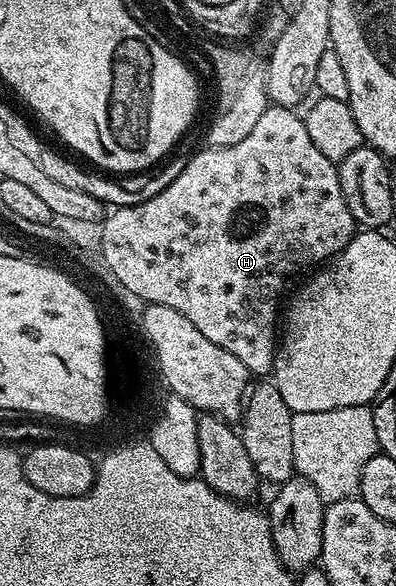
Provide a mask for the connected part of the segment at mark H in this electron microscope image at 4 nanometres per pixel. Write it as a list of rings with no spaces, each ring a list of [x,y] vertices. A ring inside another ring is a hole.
[[[271,105],[267,107],[265,113],[260,116],[260,122],[252,128],[252,133],[248,133],[248,137],[244,137],[244,141],[239,141],[237,145],[228,145],[227,147],[211,147],[206,145],[203,146],[203,148],[203,151],[196,152],[195,155],[183,165],[182,172],[180,172],[174,180],[171,178],[169,182],[167,182],[164,190],[160,193],[156,193],[156,197],[148,197],[148,201],[137,203],[136,205],[113,208],[113,210],[101,220],[100,246],[104,258],[108,263],[108,267],[112,269],[113,273],[116,273],[117,280],[119,280],[129,292],[136,293],[136,297],[140,297],[144,304],[159,303],[160,305],[168,305],[172,309],[176,309],[176,313],[184,313],[184,317],[188,317],[188,321],[192,321],[192,325],[196,325],[196,329],[200,329],[200,333],[204,333],[204,337],[208,337],[208,341],[212,341],[212,345],[220,345],[220,349],[228,349],[228,353],[232,353],[232,357],[236,357],[236,361],[240,361],[240,365],[244,365],[251,376],[262,375],[258,377],[266,377],[269,376],[274,369],[274,352],[276,350],[276,327],[274,331],[274,318],[276,318],[277,315],[279,318],[280,315],[280,307],[278,311],[278,294],[285,289],[286,282],[288,282],[297,271],[302,271],[305,267],[312,266],[313,263],[318,263],[317,265],[325,264],[327,261],[333,259],[335,255],[339,255],[344,249],[344,245],[348,245],[348,241],[356,233],[356,224],[352,213],[348,213],[348,205],[344,201],[344,193],[340,189],[340,177],[338,176],[336,164],[328,157],[324,157],[324,153],[320,153],[320,149],[316,149],[316,144],[313,143],[312,137],[308,137],[306,120],[297,110]]]

